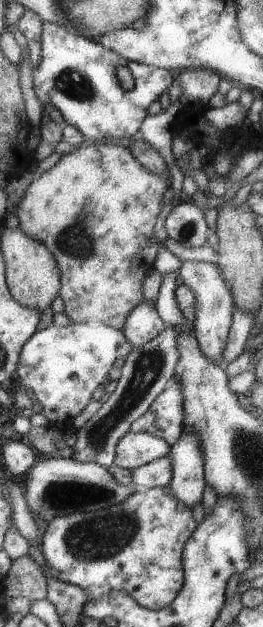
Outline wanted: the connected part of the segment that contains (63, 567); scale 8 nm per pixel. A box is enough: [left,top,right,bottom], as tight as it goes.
[39,485,196,610]

